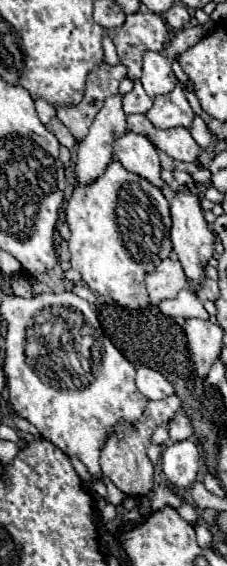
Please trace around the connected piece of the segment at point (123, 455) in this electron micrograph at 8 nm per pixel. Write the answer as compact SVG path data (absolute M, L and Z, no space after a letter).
M166 396L162 400L156 402L148 402L142 420L138 420L136 424L132 424L132 430L128 430L128 426L116 426L114 428L114 436L106 442L106 446L100 450L100 466L102 466L102 474L118 488L122 490L126 496L142 496L148 494L154 488L154 466L150 464L148 456L146 456L146 448L150 446L150 436L152 432L162 424L168 422L180 408L180 400L178 396Z

